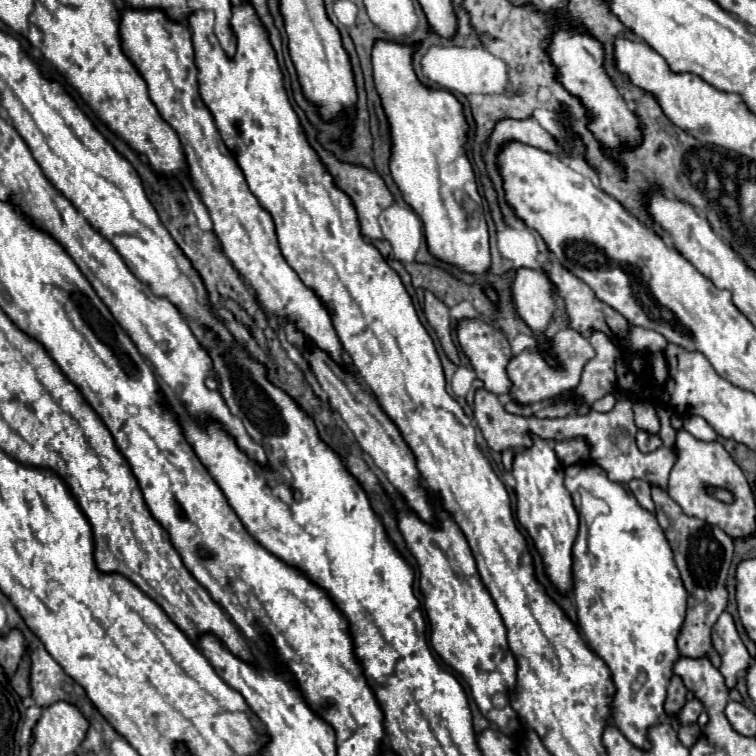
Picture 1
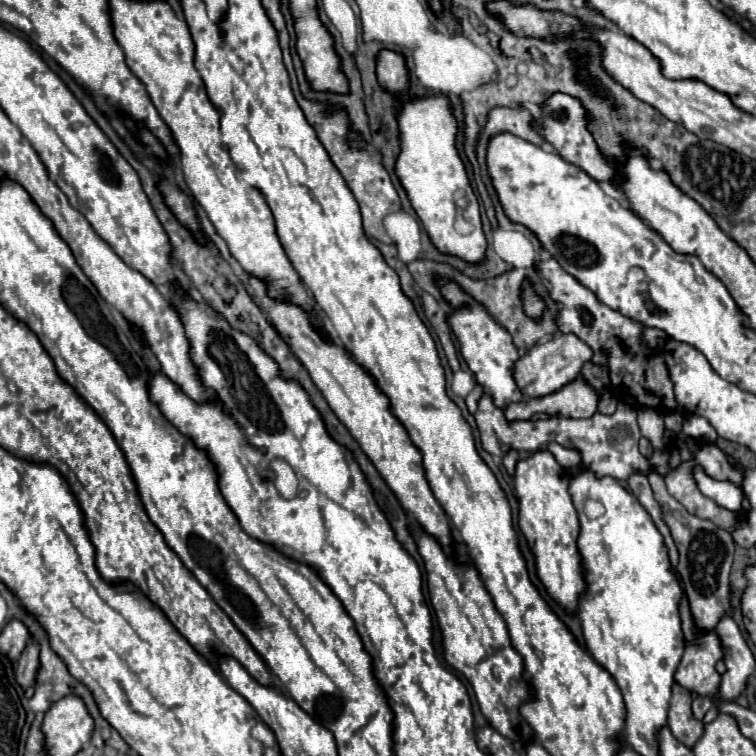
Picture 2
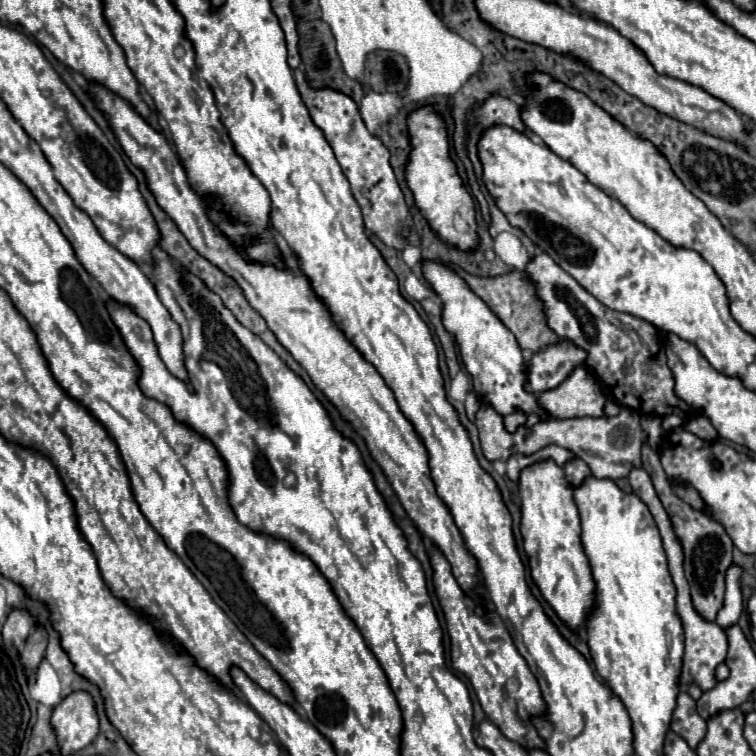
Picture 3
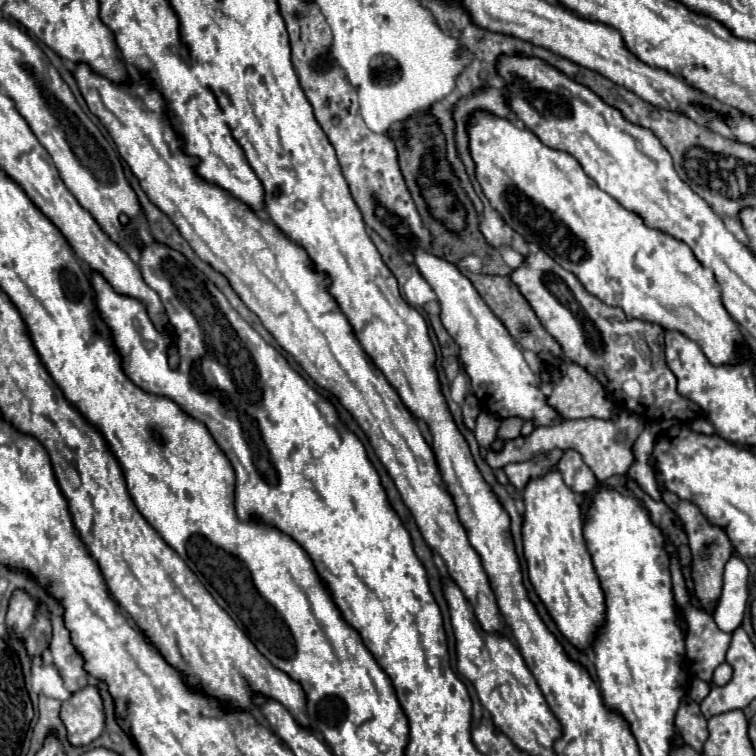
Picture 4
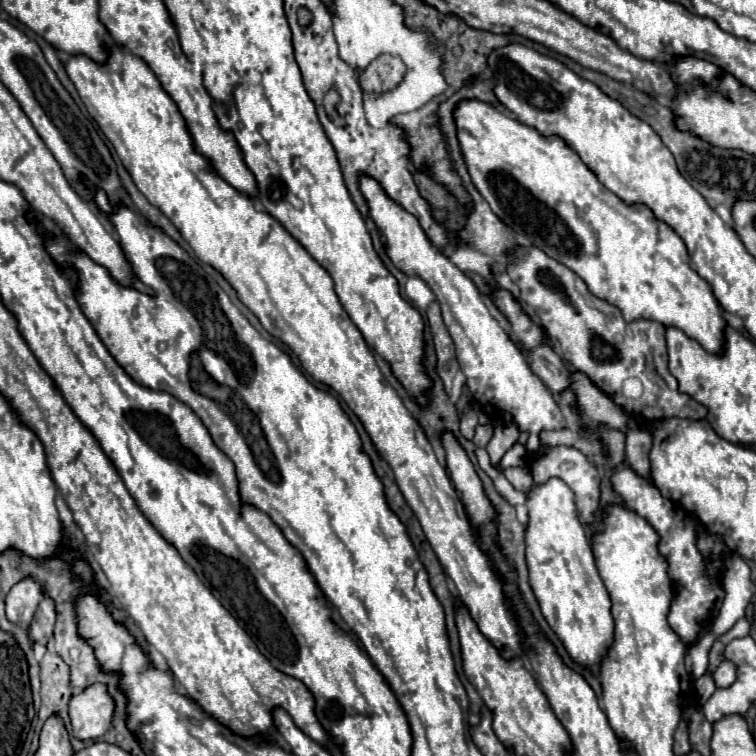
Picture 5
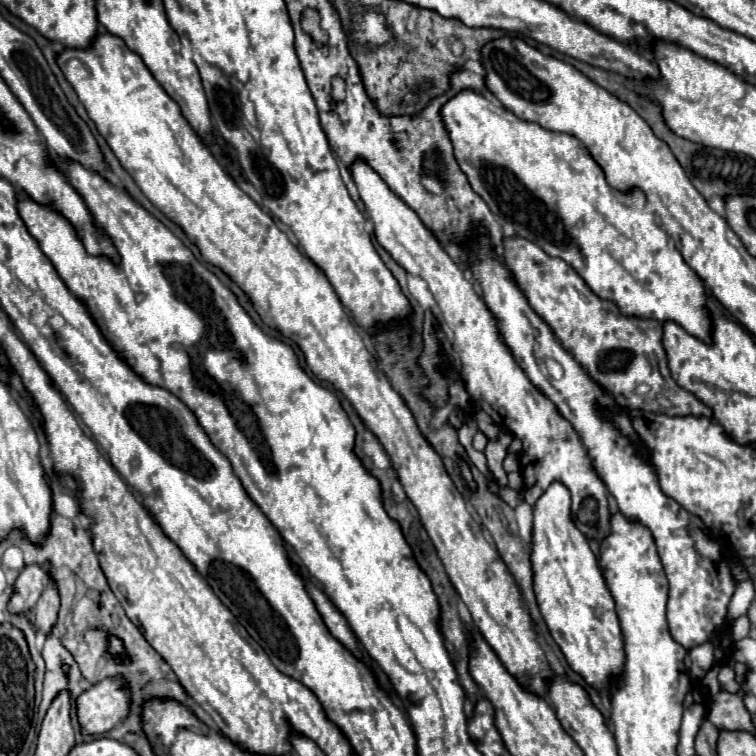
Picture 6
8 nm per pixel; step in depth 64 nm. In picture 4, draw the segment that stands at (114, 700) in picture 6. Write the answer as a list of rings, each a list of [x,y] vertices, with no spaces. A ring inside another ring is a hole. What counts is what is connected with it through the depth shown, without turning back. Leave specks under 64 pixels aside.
[[[86,686],[62,702],[60,720],[70,746],[86,746],[104,730],[104,710],[98,688]]]

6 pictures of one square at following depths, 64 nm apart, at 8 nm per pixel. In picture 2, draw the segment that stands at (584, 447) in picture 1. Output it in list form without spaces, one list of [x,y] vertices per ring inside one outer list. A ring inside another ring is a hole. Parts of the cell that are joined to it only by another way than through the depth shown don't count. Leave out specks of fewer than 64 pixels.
[[[552,442],[552,444],[546,444],[546,450],[550,450],[550,452],[554,454],[554,458],[558,460],[558,464],[560,464],[562,468],[566,468],[566,470],[570,470],[570,468],[582,464],[580,452],[574,450],[574,448],[564,448],[564,446]]]

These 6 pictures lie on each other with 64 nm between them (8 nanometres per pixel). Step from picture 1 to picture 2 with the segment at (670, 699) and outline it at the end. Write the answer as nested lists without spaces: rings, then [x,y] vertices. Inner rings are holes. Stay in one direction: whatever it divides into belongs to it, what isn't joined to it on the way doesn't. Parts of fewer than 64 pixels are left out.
[[[674,682],[672,700],[668,708],[668,726],[676,736],[676,740],[680,740],[682,744],[688,744],[688,748],[696,744],[696,740],[702,736],[702,730],[704,730],[704,724],[692,718],[690,702],[692,698],[688,696],[688,692],[678,682]]]

